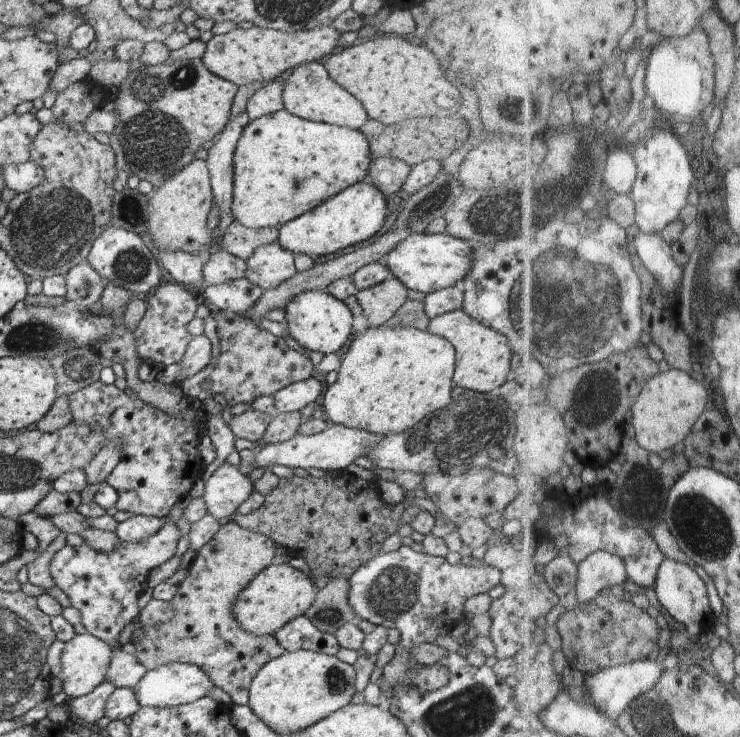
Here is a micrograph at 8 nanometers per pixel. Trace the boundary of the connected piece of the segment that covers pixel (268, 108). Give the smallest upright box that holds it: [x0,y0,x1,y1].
[246,78,285,120]

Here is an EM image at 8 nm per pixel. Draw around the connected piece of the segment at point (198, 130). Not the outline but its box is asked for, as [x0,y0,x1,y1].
[109,59,239,188]

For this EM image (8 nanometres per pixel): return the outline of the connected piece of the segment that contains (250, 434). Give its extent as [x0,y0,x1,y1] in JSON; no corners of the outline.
[227,409,272,442]

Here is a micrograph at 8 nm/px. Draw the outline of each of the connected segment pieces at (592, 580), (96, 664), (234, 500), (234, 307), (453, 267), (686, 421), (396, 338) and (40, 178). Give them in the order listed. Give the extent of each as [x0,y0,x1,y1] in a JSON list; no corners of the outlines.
[[577,551,631,602],[59,633,112,700],[201,462,254,518],[202,279,263,315],[382,233,474,295],[636,368,710,453],[319,325,454,436],[3,161,45,194]]

